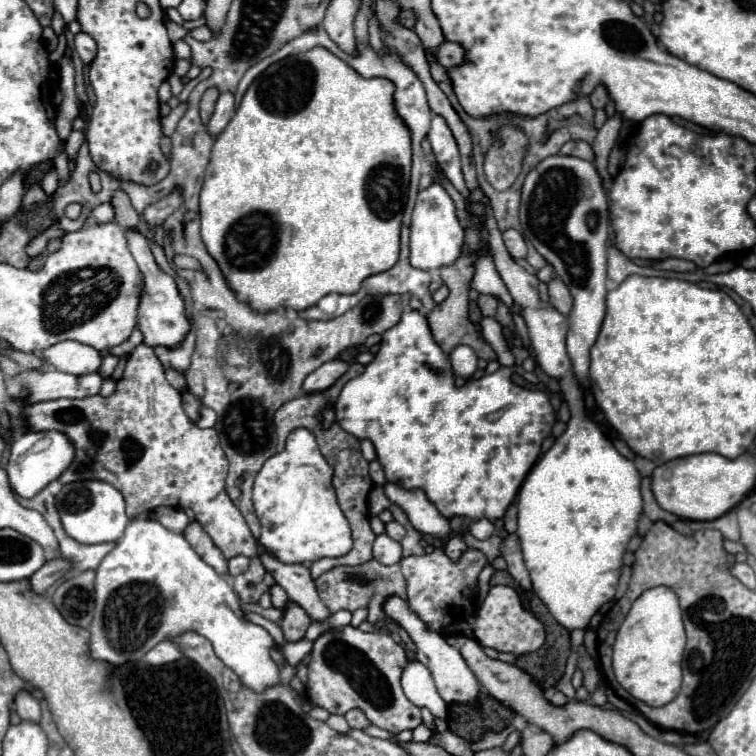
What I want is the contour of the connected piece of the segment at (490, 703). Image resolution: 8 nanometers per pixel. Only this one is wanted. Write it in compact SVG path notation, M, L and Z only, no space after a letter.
M481 692L475 702L449 704L447 724L453 734L477 742L487 732L501 732L513 722L513 718L515 710Z

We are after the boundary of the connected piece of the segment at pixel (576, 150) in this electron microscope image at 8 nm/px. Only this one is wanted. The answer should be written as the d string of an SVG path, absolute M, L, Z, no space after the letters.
M571 140L567 142L563 148L561 148L561 154L569 154L569 156L577 156L577 158L583 158L583 160L589 160L593 162L593 150L587 142L583 140Z

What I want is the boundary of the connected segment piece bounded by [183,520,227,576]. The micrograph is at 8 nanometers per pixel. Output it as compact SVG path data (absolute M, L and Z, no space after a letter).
M189 522L189 526L185 528L183 536L187 538L187 542L193 546L193 550L209 564L217 570L217 574L225 576L227 574L227 558L223 556L223 552L213 544L213 540L209 538L209 534L203 530L203 526L199 522Z

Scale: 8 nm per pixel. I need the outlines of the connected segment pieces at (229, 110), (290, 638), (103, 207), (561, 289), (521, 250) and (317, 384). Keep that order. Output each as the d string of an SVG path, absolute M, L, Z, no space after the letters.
M229 92L221 94L219 100L217 100L217 106L215 106L215 112L213 112L213 116L211 116L209 124L207 124L207 126L209 126L209 132L211 132L213 136L217 136L217 134L229 124L233 112L235 112L233 94L229 94Z
M289 604L285 610L285 616L281 620L281 628L283 628L283 636L287 642L299 642L305 636L307 626L311 624L311 618L307 616L307 612L303 612L303 608L299 604Z
M99 204L87 218L87 224L105 224L115 220L115 210L111 204Z
M553 278L553 280L547 282L547 286L549 286L549 304L551 304L553 308L557 308L559 312L569 314L571 304L573 304L573 298L571 298L567 286L563 284L563 280Z
M507 230L507 232L503 232L503 240L505 240L505 246L507 246L507 250L509 250L509 254L511 254L513 260L525 258L527 246L525 246L523 236L521 236L517 230Z
M331 360L323 366L319 366L315 372L311 372L305 382L303 382L303 394L315 394L315 392L323 392L327 388L333 386L333 382L349 368L349 364L341 362L341 360Z

